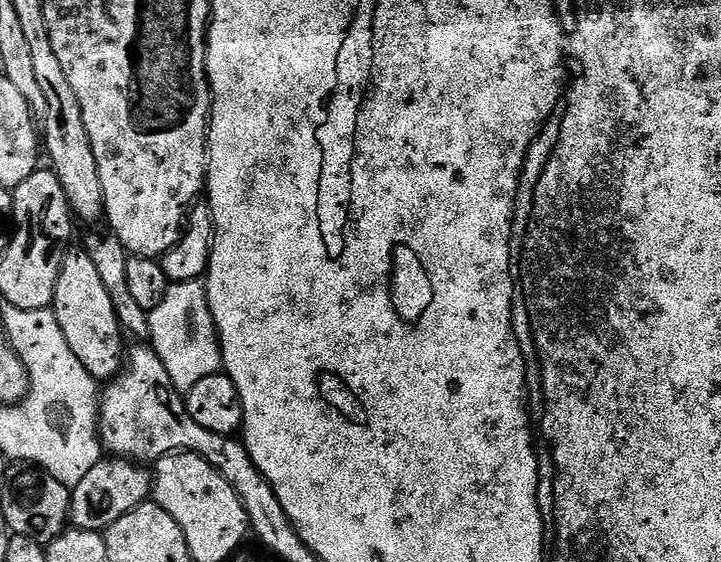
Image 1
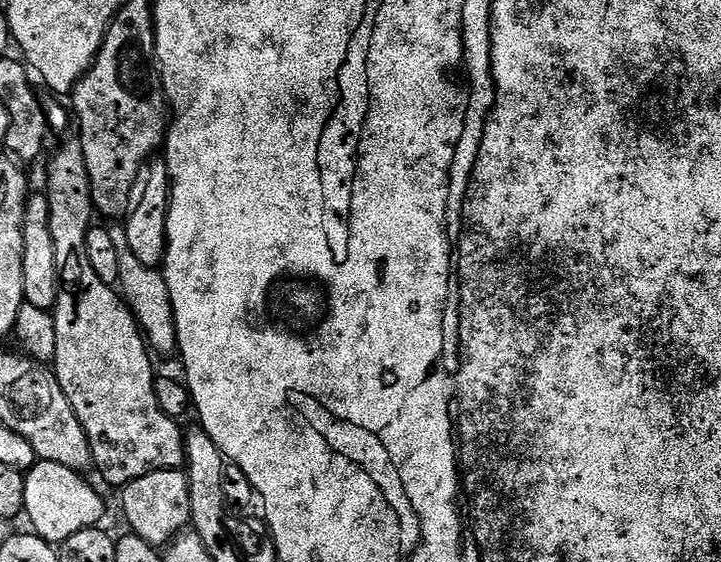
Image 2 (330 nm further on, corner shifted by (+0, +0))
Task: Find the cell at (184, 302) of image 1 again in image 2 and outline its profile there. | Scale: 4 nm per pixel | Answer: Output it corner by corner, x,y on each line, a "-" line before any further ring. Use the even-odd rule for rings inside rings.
123,227
111,229
114,247
118,249
118,270
120,271
119,291
132,315
136,317
140,331
144,333
145,341
153,353
161,352
168,356
177,351
176,322
174,320
174,306
170,302
170,290
166,290
166,278
160,268
142,266
138,258
134,258
134,250
130,250
130,242
126,242

